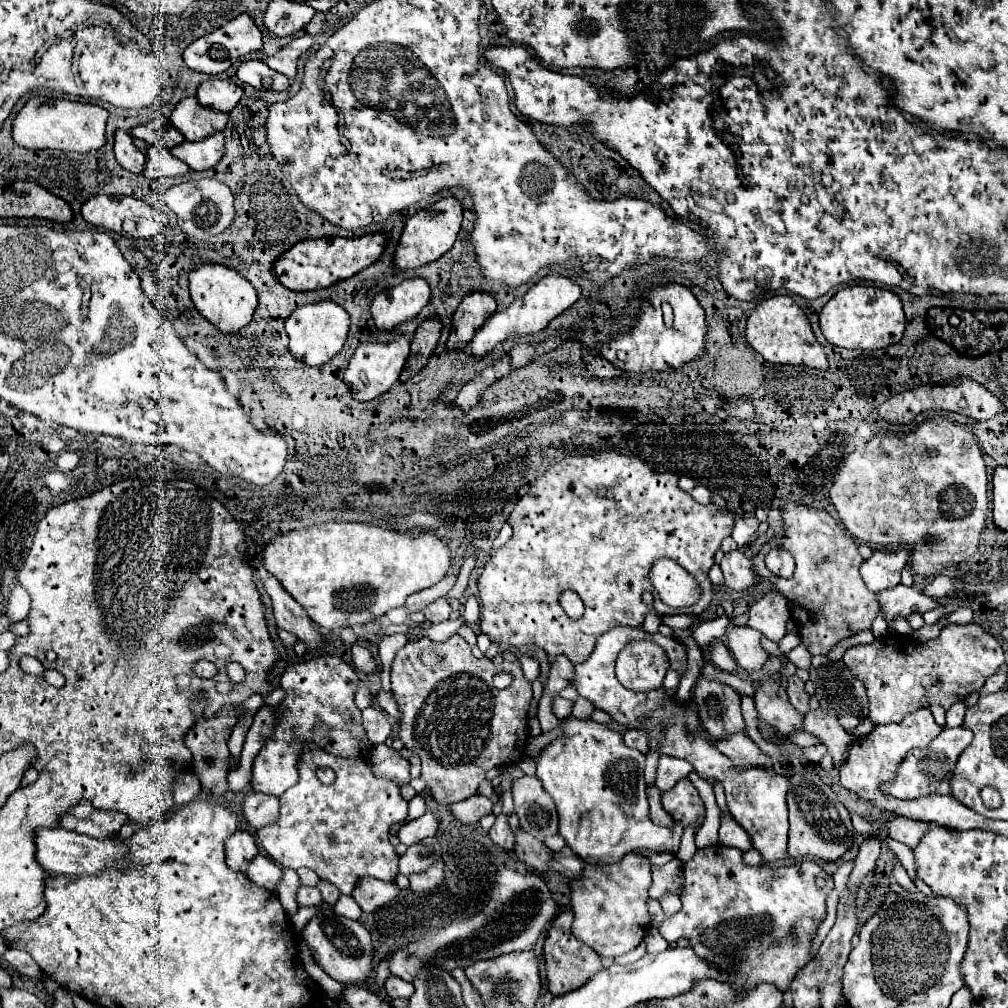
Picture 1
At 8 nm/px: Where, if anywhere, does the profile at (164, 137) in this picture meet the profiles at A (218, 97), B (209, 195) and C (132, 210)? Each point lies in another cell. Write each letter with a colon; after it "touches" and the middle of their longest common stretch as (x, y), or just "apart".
A: apart
B: apart
C: apart

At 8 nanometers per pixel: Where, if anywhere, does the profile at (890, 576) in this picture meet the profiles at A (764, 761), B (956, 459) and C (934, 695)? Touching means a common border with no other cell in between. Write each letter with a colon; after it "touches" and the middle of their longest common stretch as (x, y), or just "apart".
A: apart
B: touches (896, 550)
C: apart

